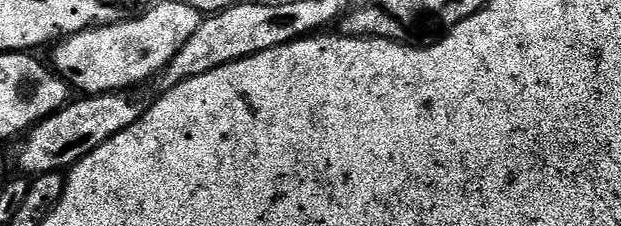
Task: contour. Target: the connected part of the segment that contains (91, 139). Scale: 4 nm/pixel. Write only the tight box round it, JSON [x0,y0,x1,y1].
[18,92,144,176]

